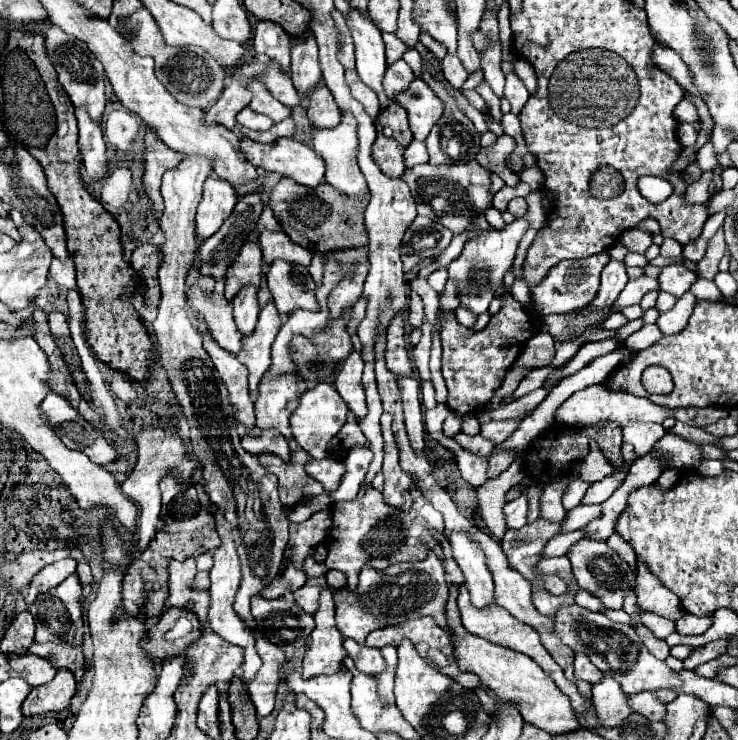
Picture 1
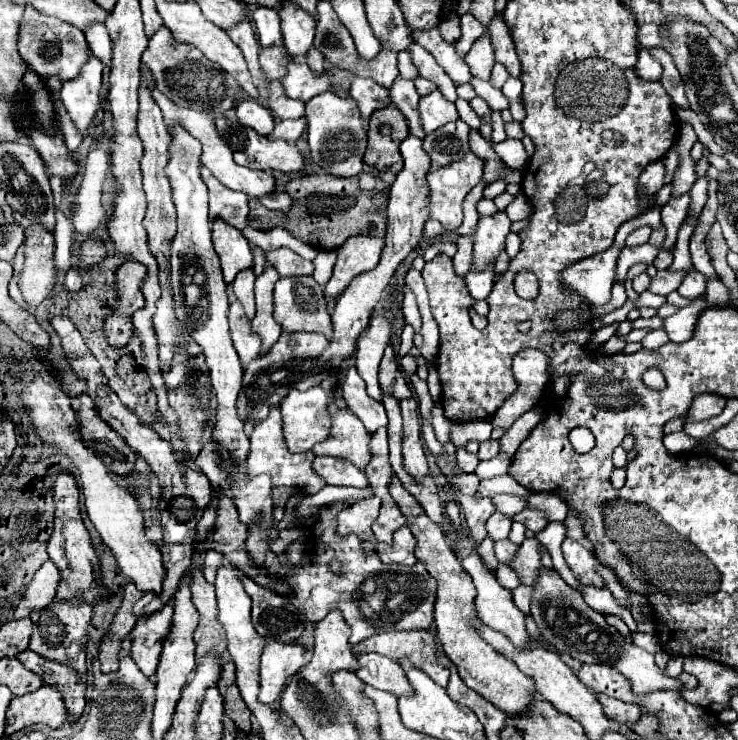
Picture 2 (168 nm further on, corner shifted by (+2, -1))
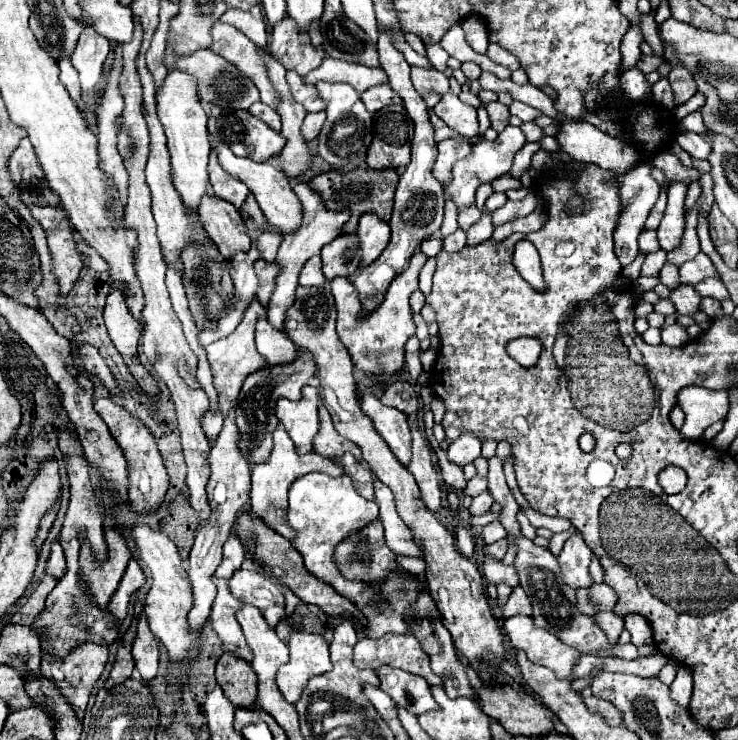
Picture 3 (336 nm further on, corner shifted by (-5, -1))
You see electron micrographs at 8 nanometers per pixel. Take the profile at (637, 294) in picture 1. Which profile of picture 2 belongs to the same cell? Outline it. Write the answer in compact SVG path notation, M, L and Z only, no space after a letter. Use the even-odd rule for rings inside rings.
M658 271L656 277L650 279L650 293L656 295L668 295L672 291L676 291L676 285L680 285L680 277L684 277L684 273L670 273L670 271Z

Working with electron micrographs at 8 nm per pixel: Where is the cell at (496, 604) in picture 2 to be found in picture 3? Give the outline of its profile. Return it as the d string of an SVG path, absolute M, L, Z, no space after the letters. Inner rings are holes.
M515 615L503 623L511 645L525 651L529 661L549 667L559 679L571 679L571 669L579 663L581 657L577 649L561 643L545 629L539 629L531 617Z

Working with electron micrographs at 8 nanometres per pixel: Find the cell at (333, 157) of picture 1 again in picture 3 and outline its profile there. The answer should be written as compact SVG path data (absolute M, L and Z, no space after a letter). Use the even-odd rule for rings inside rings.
M325 83L317 85L319 95L327 101L327 121L319 135L319 155L335 169L355 169L365 165L365 155L371 145L371 113L365 109L359 93L347 83Z

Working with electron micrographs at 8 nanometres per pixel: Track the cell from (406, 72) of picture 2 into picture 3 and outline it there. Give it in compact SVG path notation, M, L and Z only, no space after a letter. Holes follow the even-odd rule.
M411 67L411 81L417 89L417 93L447 93L449 91L449 79L439 73L437 69L421 69L421 67Z

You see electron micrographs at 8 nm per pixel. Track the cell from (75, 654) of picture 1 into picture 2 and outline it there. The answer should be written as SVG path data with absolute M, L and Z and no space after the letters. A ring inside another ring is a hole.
M26 649L18 655L18 659L28 665L34 673L40 673L44 677L46 685L56 685L64 693L64 701L68 701L70 715L78 719L84 711L84 695L86 695L86 681L80 681L80 673L72 669L70 665L50 661L46 657L38 657L34 651Z

